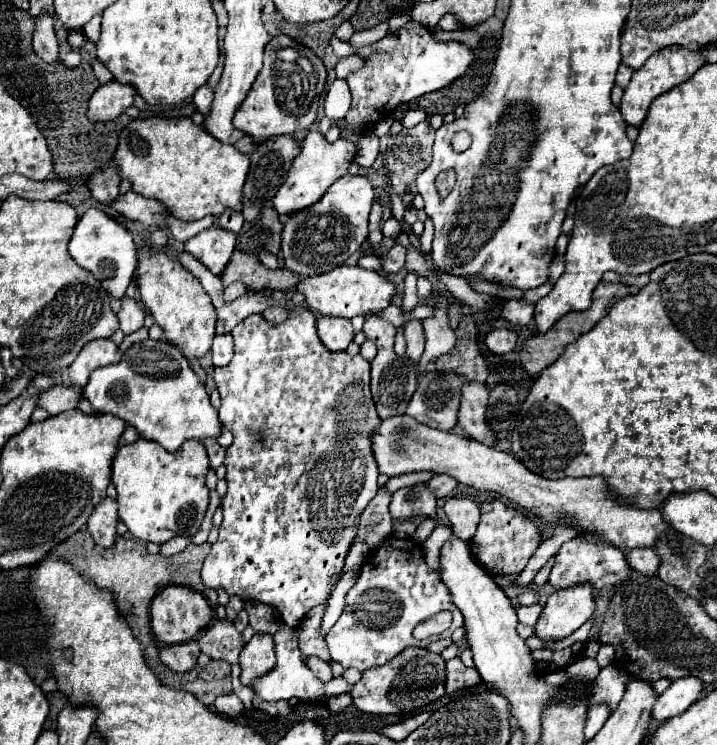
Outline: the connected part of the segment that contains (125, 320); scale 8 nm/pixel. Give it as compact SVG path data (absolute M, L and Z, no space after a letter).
M125 296L121 302L123 302L123 308L117 314L119 316L119 322L121 322L121 330L123 330L123 334L133 334L139 328L143 328L145 314L143 314L141 306L137 304L137 300Z

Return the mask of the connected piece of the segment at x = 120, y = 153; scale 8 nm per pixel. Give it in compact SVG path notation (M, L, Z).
M147 118L147 120L135 120L131 122L121 134L119 134L119 146L115 150L113 160L119 164L121 178L131 180L133 190L141 196L149 196L159 200L169 212L173 212L175 218L193 222L201 220L203 216L221 216L225 210L237 210L241 212L243 202L243 184L249 174L249 158L235 150L229 144L221 144L211 134L203 130L203 126L195 126L191 118Z

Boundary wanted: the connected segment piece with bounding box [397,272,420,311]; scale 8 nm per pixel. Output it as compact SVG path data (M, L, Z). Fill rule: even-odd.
M413 272L408 273L404 280L403 302L397 300L397 304L402 306L404 311L412 310L420 302L420 298L417 295L416 283L417 276Z

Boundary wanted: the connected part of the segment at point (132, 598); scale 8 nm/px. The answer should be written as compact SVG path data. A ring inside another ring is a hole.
M87 536L87 548L83 548L85 544L79 544L79 540L75 542L65 542L61 546L55 548L57 554L63 554L81 574L87 574L95 580L95 584L99 588L111 588L113 594L117 596L117 604L119 604L119 612L123 614L123 618L127 618L129 628L133 630L133 636L139 638L139 642L143 646L149 646L155 642L155 636L151 632L151 622L149 622L149 606L151 600L157 592L161 592L165 586L169 584L181 584L181 586L189 586L197 592L201 592L211 604L217 604L217 592L207 588L201 578L201 566L205 556L209 554L211 544L189 544L181 554L165 558L161 554L149 554L147 552L147 544L135 538L117 538L115 542L117 546L113 546L111 550L105 550L97 544L91 542L91 538Z

